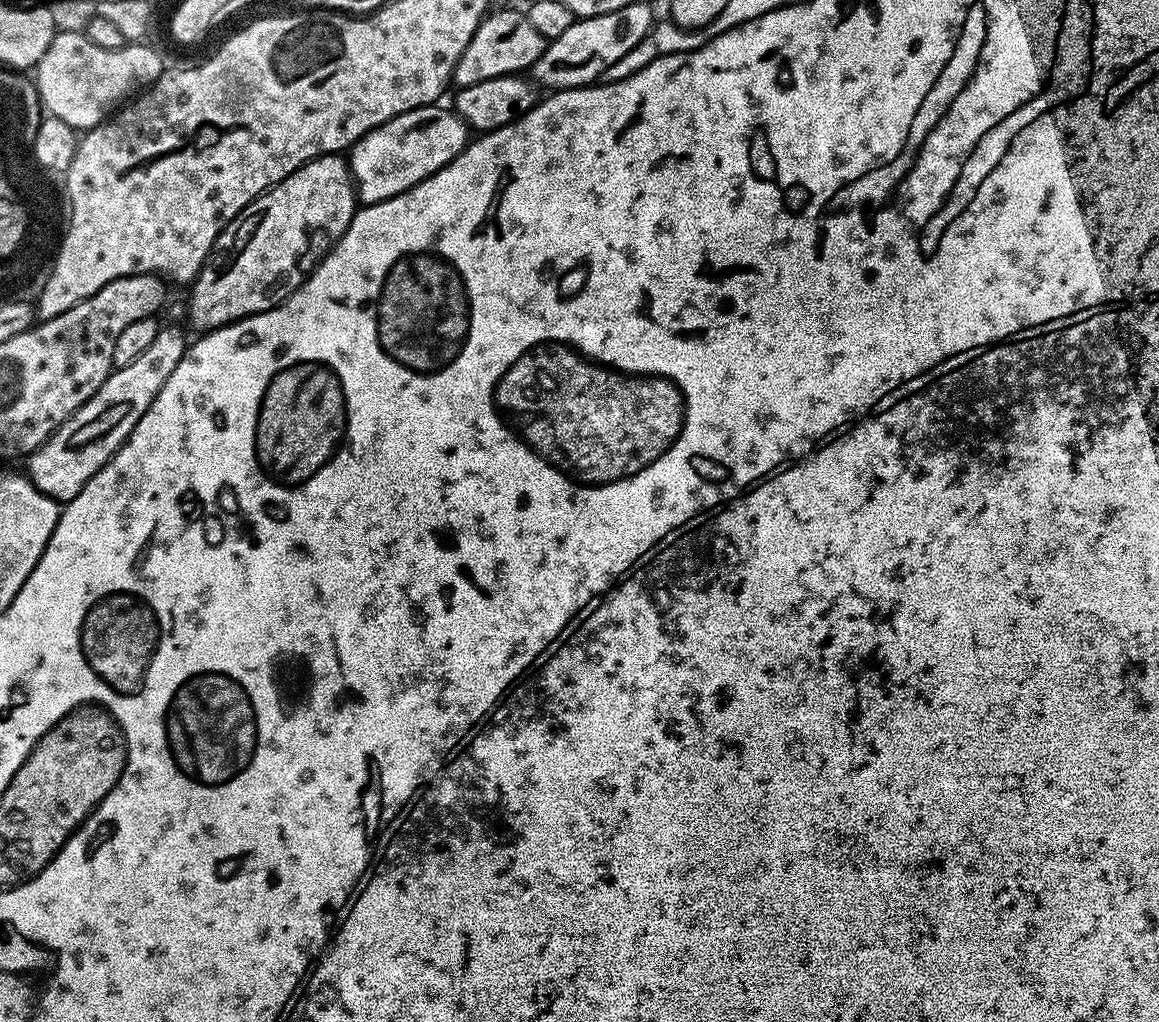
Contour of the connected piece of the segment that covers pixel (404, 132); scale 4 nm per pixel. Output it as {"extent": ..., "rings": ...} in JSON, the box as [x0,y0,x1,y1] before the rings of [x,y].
{"extent":[347,104,468,205],"rings":[[[428,104],[425,108],[398,114],[352,145],[347,161],[361,205],[377,204],[410,190],[427,176],[442,170],[463,148],[468,147],[468,125],[451,107],[440,107]]]}

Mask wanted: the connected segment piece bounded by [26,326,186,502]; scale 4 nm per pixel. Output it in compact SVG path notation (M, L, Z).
M164 326L158 338L154 338L150 347L138 354L130 366L113 370L99 390L61 428L57 428L41 448L28 453L26 475L32 485L51 500L67 502L74 499L82 486L86 486L86 482L90 482L90 478L94 478L94 474L98 474L98 470L102 470L124 445L138 418L146 414L158 390L166 386L166 378L174 374L174 366L182 362L185 347L183 330Z

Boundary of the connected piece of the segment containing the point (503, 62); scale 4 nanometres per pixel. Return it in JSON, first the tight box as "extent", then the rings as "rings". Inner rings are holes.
{"extent":[452,8,545,87],"rings":[[[504,8],[501,12],[489,11],[480,21],[474,38],[470,38],[470,46],[466,46],[462,58],[458,58],[458,66],[452,75],[455,87],[474,86],[486,82],[486,78],[527,73],[543,54],[545,43],[544,36],[534,30],[530,18],[523,11],[515,12],[512,8]]]}

